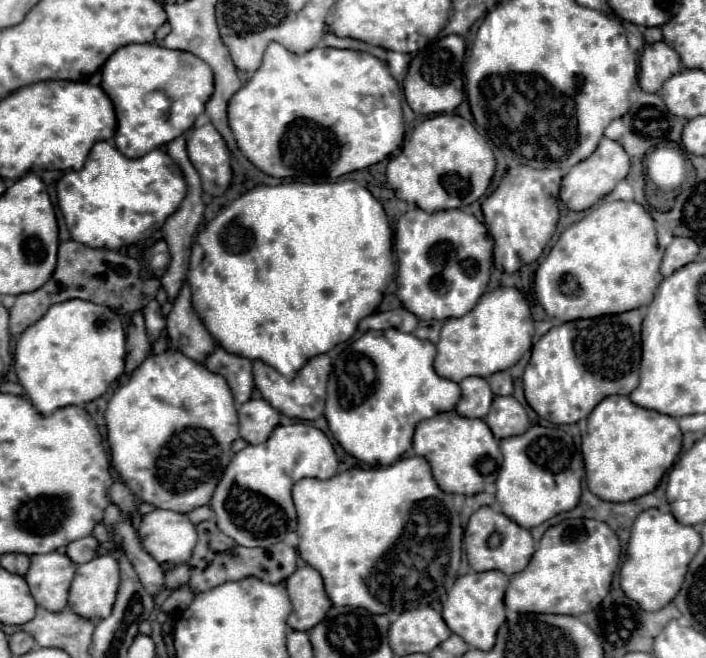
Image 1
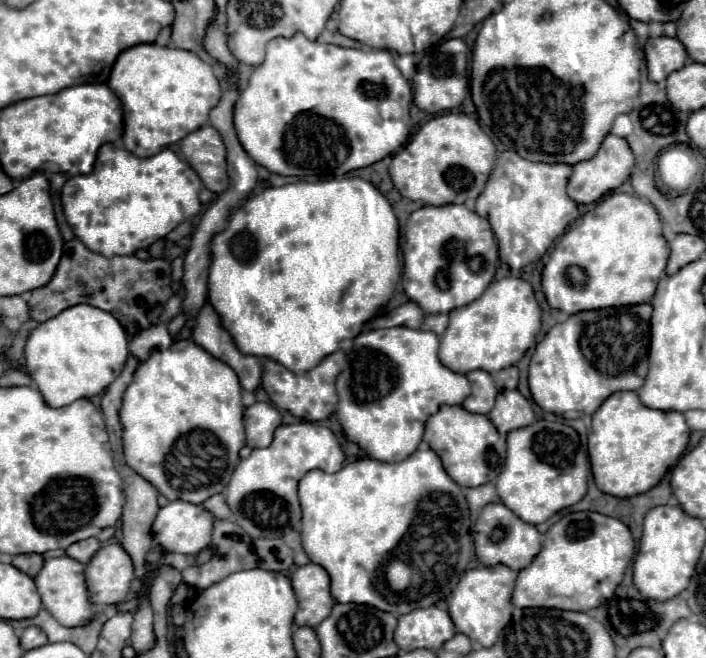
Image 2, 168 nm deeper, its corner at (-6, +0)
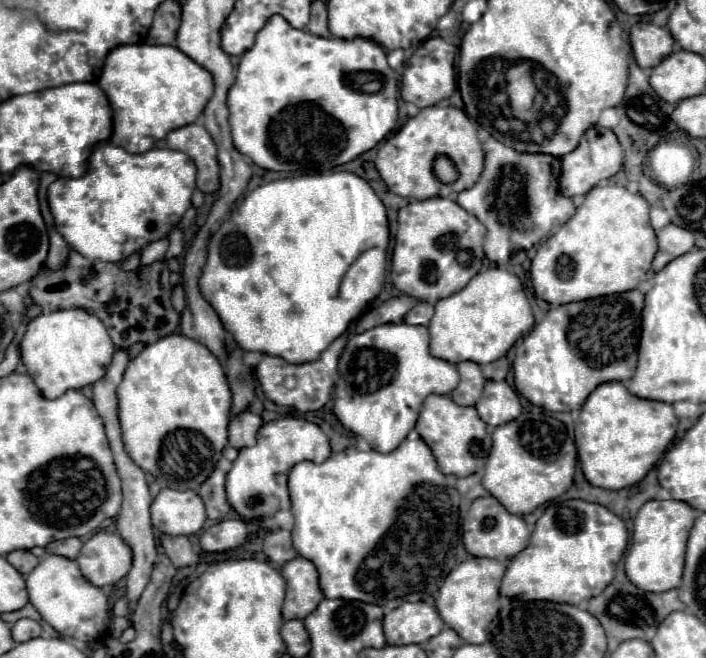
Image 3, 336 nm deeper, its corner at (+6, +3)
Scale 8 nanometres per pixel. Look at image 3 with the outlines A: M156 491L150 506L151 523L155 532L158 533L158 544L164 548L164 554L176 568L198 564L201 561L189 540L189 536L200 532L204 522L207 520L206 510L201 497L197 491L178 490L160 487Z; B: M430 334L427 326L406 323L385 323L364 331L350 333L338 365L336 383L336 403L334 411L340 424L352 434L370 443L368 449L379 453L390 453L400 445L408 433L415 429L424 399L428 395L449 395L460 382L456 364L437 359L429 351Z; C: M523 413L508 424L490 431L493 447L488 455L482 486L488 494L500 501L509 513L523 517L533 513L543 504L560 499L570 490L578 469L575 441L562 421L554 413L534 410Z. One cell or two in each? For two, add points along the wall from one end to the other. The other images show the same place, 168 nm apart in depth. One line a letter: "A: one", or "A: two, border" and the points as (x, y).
A: two, border (158, 533), (173, 535), (188, 536)
B: one
C: one

